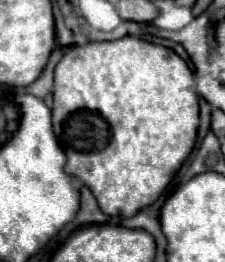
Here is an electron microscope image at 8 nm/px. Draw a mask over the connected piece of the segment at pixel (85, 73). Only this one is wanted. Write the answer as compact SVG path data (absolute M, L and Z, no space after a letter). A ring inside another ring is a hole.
M125 36L113 42L89 42L85 46L71 46L65 48L63 58L57 64L55 70L55 82L53 82L53 132L67 156L67 174L81 180L91 194L95 196L99 208L103 214L107 216L119 216L119 218L131 218L135 216L141 208L151 206L161 192L165 190L165 186L171 182L171 178L175 176L175 172L181 168L183 160L191 154L193 146L195 146L195 138L197 138L197 126L199 126L199 98L195 92L195 80L193 74L189 70L189 66L169 48L165 46L157 46L151 42L145 42L141 38L135 36Z

